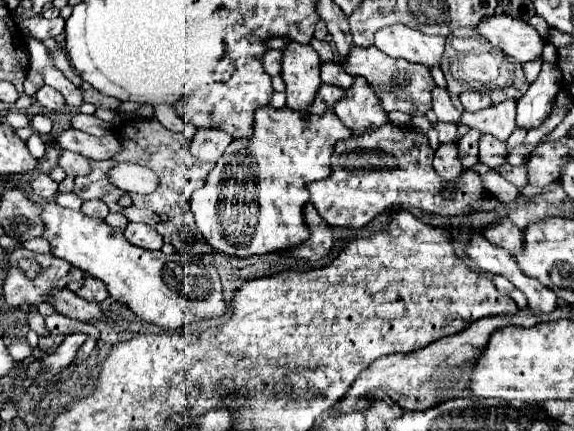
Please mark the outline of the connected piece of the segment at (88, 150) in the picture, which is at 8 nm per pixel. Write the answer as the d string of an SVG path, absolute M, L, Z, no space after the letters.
M68 129L58 137L58 143L66 151L74 151L86 159L92 161L104 161L112 159L118 151L122 151L122 145L118 143L116 135L106 137L94 137L88 133L82 133L78 129Z

